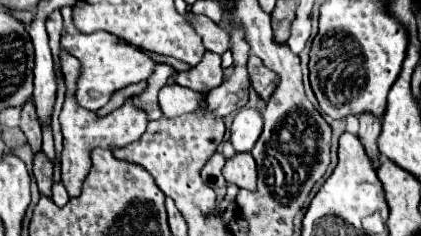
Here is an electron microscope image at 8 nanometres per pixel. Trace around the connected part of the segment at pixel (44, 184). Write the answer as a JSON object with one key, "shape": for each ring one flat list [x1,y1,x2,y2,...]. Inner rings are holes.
{"shape":[[39,152,39,154,35,156,35,162,33,162,33,176,35,176,35,180,37,180,37,186,39,186,41,196,51,198,53,166,51,166,51,162,47,160,47,156,45,156,43,152]]}

